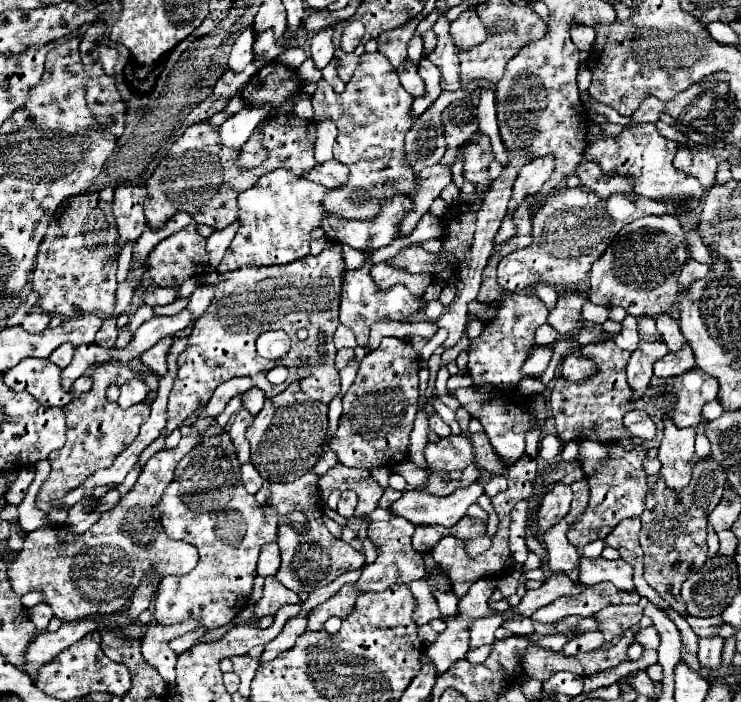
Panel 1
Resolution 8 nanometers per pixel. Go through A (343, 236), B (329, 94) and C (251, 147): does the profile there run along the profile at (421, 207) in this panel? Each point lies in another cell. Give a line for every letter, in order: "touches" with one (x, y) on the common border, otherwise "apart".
A: touches (406, 215)
B: touches (419, 184)
C: apart

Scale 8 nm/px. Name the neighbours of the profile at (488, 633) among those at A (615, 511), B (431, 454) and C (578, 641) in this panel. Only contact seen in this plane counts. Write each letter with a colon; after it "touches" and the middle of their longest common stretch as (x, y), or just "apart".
A: apart
B: apart
C: apart

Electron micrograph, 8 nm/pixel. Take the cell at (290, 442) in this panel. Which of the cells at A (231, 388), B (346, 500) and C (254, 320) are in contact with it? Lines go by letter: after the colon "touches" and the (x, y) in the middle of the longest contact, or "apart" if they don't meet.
A: apart
B: apart
C: touches (302, 391)

